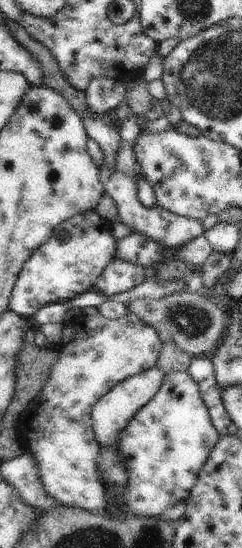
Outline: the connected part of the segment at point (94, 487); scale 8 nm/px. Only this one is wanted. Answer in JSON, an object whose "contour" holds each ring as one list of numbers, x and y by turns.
{"contour":[[129,310,115,319,99,314,89,317,82,315,73,318,71,324,63,326,63,337,57,344,58,358,50,369,48,380,40,394,17,419,21,420,21,438,27,442,24,449,35,458,41,485,46,494,58,501,59,505,96,513,107,510,105,484,101,482,97,470,101,446,96,440,90,415,95,404,117,384,157,365,163,342,161,335]]}

